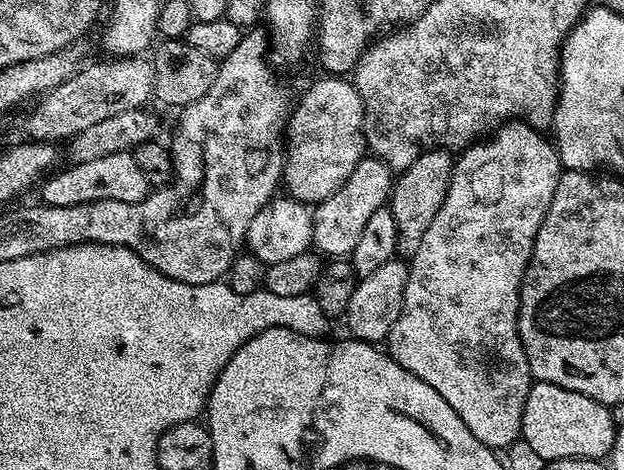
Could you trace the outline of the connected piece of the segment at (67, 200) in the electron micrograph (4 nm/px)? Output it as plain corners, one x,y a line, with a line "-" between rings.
130,151
112,153
107,157
98,158
97,161
88,161
84,164
71,163
64,171
58,171
48,174
38,188
39,195
43,198
40,200
49,207
68,207
102,199
113,201
116,205
139,203
149,194
145,173
141,173
141,168
137,166
134,154

